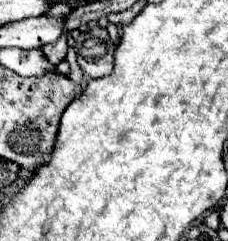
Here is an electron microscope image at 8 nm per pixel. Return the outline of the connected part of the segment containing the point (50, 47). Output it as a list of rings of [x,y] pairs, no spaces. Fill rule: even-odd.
[[[64,32],[62,38],[60,38],[58,42],[54,42],[54,44],[46,44],[46,46],[42,48],[42,52],[46,54],[46,58],[48,58],[54,66],[66,58],[68,51],[67,33],[68,32]]]

